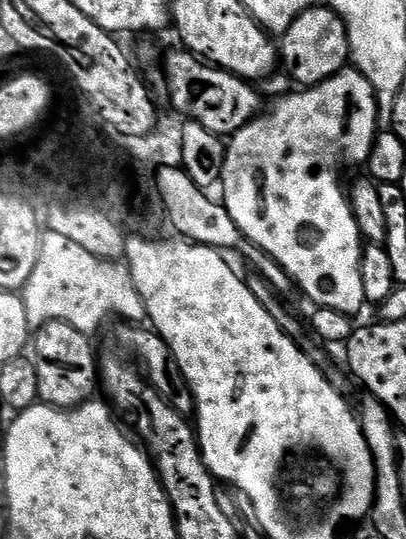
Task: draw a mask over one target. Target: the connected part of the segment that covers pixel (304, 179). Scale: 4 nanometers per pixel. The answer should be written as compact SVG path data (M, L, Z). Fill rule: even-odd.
M344 68L329 76L329 80L296 89L271 103L271 107L267 106L226 143L221 201L244 239L280 265L312 304L358 316L363 306L368 305L361 276L365 239L359 233L345 182L343 184L339 173L343 166L362 167L371 154L381 126L375 90L361 71Z

